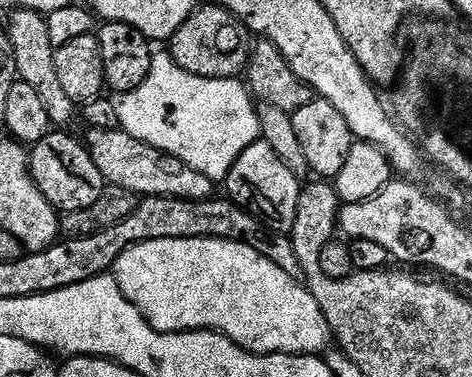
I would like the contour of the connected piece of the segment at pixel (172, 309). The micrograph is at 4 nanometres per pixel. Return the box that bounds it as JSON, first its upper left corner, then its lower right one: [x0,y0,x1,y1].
[112,239,332,355]

